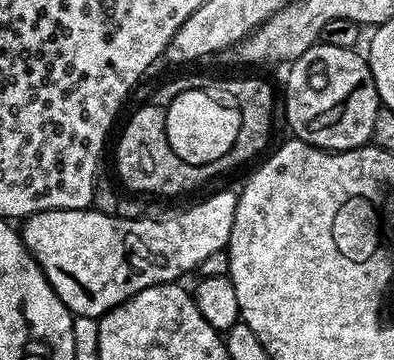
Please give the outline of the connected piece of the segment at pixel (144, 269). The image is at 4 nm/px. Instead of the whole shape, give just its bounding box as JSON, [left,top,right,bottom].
[20,192,238,318]

